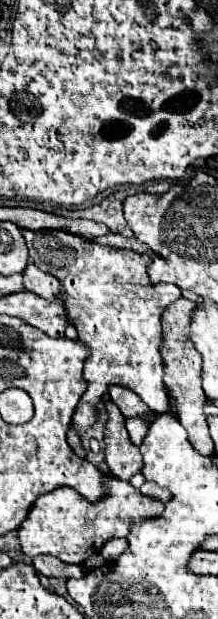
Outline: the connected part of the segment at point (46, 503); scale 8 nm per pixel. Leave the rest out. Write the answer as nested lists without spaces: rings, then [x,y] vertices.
[[[109,476],[109,496],[103,496],[97,504],[89,503],[67,486],[39,496],[19,528],[19,542],[23,554],[29,558],[49,554],[67,564],[83,564],[97,554],[109,538],[125,538],[135,522],[139,524],[141,520],[159,516],[163,510],[165,506],[159,500],[143,496],[129,482]]]

